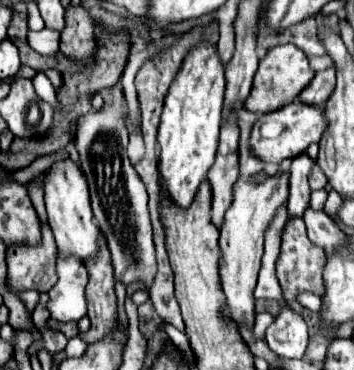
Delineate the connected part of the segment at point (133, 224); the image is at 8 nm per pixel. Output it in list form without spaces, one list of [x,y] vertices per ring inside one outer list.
[[[114,86],[112,94],[114,94],[114,104],[110,108],[82,116],[76,132],[76,150],[80,152],[82,170],[90,186],[94,218],[98,220],[98,228],[106,238],[112,254],[112,266],[116,278],[126,286],[130,286],[132,282],[144,282],[142,290],[150,292],[152,280],[158,272],[158,264],[156,264],[154,232],[148,212],[148,194],[140,176],[136,174],[134,166],[126,156],[128,132],[124,124],[120,86]]]

